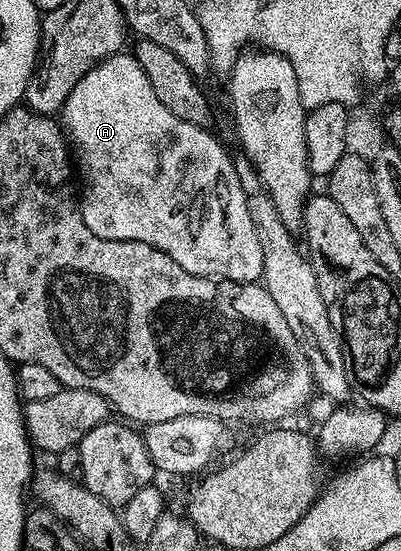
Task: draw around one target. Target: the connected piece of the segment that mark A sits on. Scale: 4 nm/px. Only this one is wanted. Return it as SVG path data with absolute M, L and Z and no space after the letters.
M119 51L106 57L96 67L92 67L92 71L88 71L88 75L84 75L84 79L80 79L80 83L76 83L76 87L72 87L60 114L60 124L68 138L73 160L76 162L77 176L80 181L80 176L82 176L82 181L86 184L86 194L81 194L80 197L80 208L84 223L88 223L88 231L92 231L92 235L100 235L100 239L109 241L148 243L152 247L164 251L164 255L168 255L173 261L180 263L180 267L184 267L184 271L188 271L192 275L239 283L254 283L261 278L264 255L260 247L260 239L256 239L252 219L248 215L248 203L244 191L240 187L240 179L236 179L234 157L226 154L225 147L209 133L211 131L209 128L193 125L172 115L172 111L168 111L168 107L164 107L164 103L160 103L160 99L156 99L156 91L152 91L152 83L148 83L148 75L144 75L140 63L133 55L126 51Z

